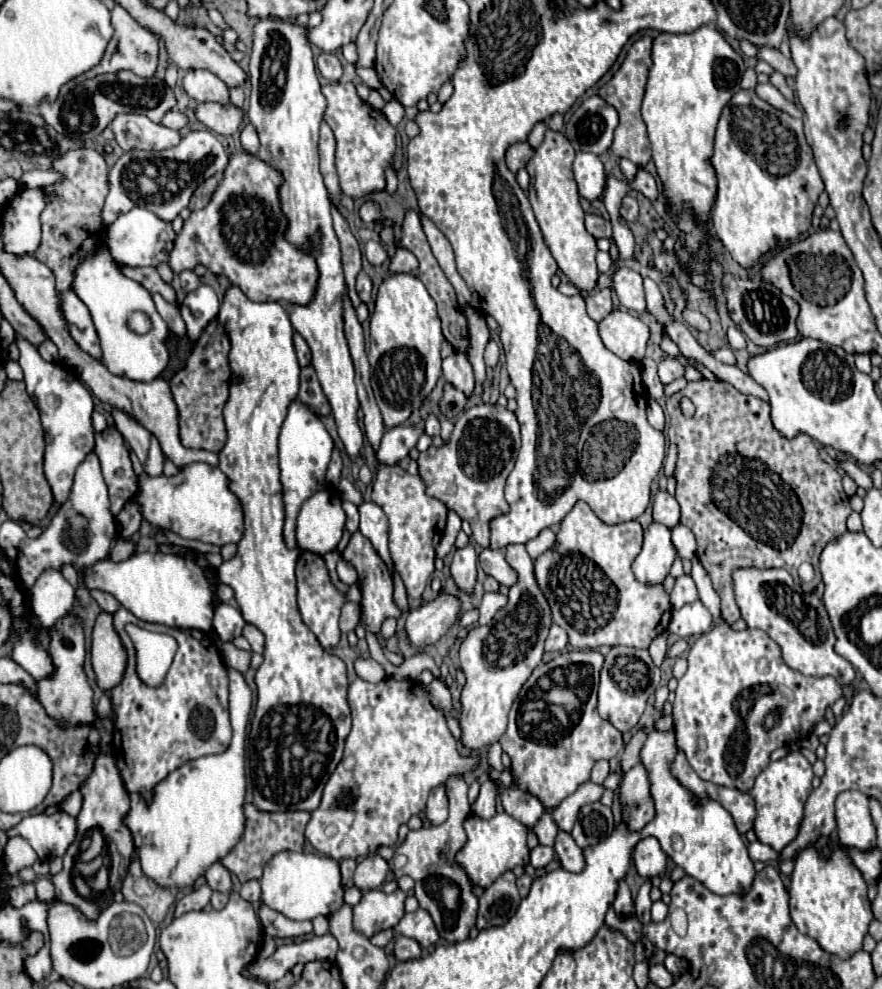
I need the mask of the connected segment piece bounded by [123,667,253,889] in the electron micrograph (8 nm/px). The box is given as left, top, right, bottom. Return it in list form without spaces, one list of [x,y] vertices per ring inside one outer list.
[[[229,669],[229,713],[233,725],[231,745],[223,753],[205,755],[183,763],[171,771],[161,783],[157,783],[151,793],[153,799],[147,803],[141,793],[131,793],[131,809],[123,817],[123,823],[133,835],[135,857],[141,863],[143,873],[165,889],[191,887],[197,877],[221,861],[241,839],[199,839],[213,835],[233,835],[221,833],[231,829],[245,831],[245,729],[249,723],[249,713],[253,705],[251,687],[245,683],[243,673]]]

